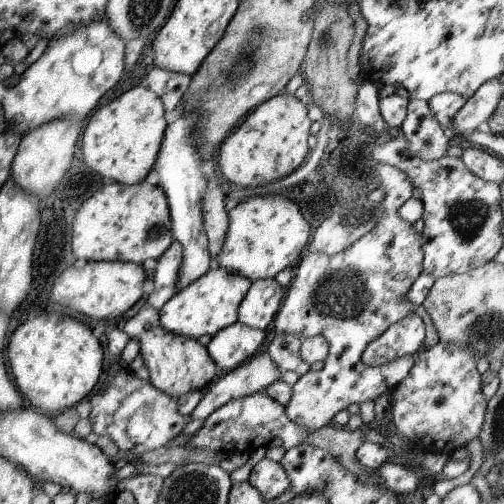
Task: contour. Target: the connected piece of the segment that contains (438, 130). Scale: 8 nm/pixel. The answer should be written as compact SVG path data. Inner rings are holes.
M410 100L406 119L400 128L408 142L407 154L410 157L429 162L447 155L452 138L432 115L428 102Z

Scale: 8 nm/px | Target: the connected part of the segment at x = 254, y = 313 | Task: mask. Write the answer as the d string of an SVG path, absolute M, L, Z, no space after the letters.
M274 279L252 281L248 293L239 305L237 322L266 331L276 319L286 288Z

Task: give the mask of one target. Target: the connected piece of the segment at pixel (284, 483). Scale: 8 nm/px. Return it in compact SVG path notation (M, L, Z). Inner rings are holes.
M264 458L254 466L248 481L259 491L265 502L274 500L291 486L290 480L278 462Z

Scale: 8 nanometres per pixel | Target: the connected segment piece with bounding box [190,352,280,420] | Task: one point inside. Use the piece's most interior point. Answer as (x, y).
(259, 372)

